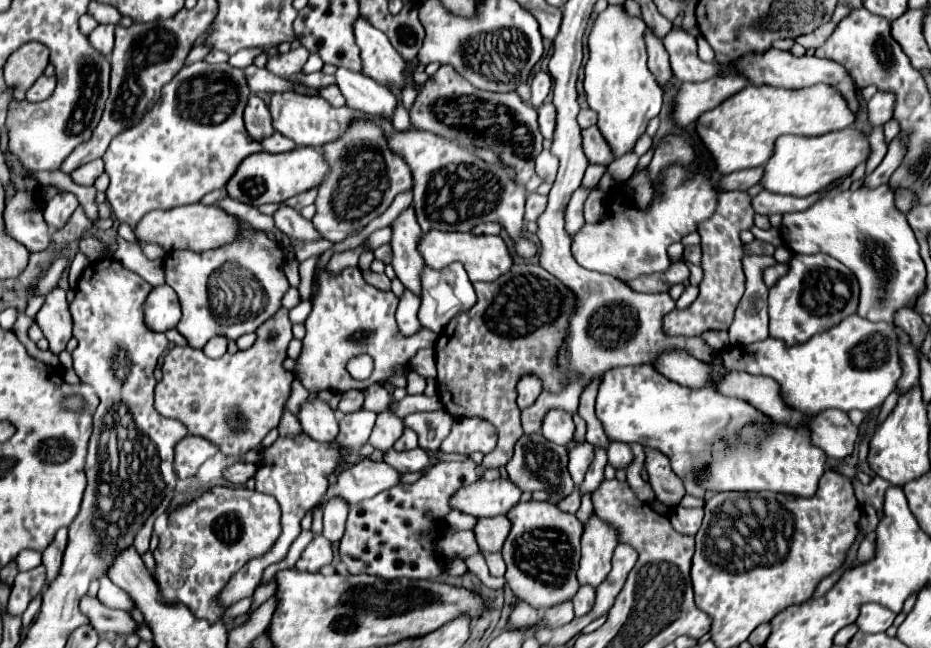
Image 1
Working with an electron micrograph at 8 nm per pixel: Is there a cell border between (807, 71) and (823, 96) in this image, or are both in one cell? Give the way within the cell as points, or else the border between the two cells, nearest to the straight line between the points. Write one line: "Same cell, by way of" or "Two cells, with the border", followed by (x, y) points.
Two cells, with the border (785, 88), (791, 90), (803, 89), (818, 83), (827, 83), (827, 86), (835, 87), (835, 90), (838, 90), (839, 94), (843, 95), (849, 106)

